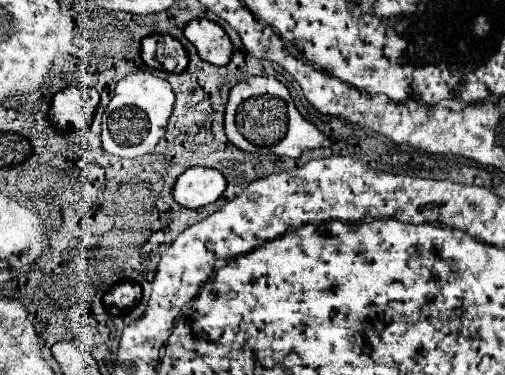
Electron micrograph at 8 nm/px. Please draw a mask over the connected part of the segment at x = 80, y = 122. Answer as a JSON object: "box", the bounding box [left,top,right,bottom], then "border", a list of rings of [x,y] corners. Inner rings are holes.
{"box":[49,86,99,130],"border":[[[69,86],[53,96],[49,118],[59,128],[85,130],[93,120],[97,104],[99,104],[99,92],[95,88]]]}

